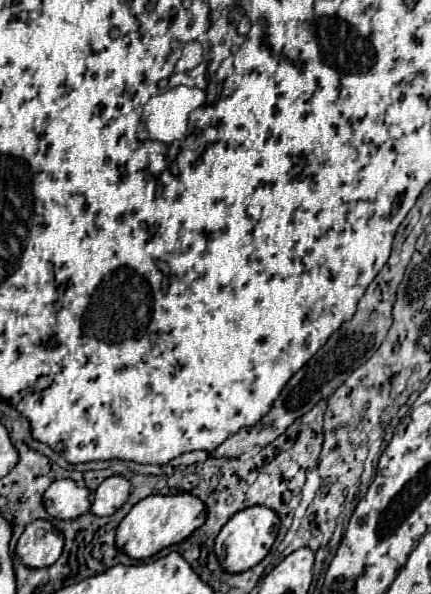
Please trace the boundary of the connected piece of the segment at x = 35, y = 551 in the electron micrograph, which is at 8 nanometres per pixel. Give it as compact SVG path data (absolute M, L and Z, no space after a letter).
M34 520L22 532L16 556L28 568L46 568L60 558L62 546L64 534L60 530L56 530L48 520Z

